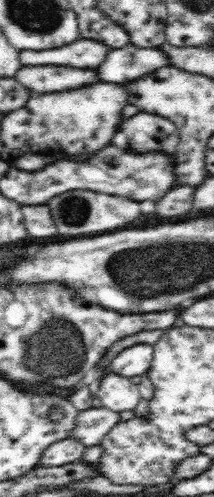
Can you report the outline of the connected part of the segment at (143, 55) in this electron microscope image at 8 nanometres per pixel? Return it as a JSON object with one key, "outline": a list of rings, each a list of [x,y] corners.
{"outline":[[[127,44],[121,49],[111,49],[107,59],[97,69],[97,79],[105,83],[127,83],[141,79],[153,69],[171,66],[160,47],[141,48]]]}

